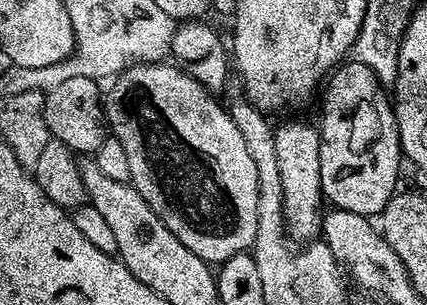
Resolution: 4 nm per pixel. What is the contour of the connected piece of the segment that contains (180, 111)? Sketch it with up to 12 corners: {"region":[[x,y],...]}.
{"region":[[182,67],[105,96],[130,184],[197,258],[254,249],[257,166]]}

